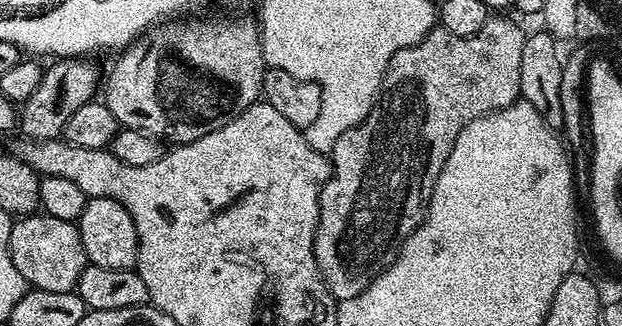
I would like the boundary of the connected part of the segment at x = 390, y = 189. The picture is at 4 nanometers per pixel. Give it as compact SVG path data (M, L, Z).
M489 16L486 24L482 24L482 28L478 32L474 32L474 36L454 36L442 28L433 28L418 44L394 52L394 56L384 73L380 93L377 94L376 101L372 104L372 111L357 126L342 132L342 136L338 136L338 144L334 144L330 155L332 174L320 193L320 215L314 236L314 256L318 260L320 275L324 278L324 283L328 286L328 291L333 298L345 302L354 296L358 296L398 257L400 250L404 247L404 242L424 220L432 189L438 180L438 172L442 172L442 164L446 164L446 160L454 148L454 140L458 140L462 128L466 128L466 124L478 120L484 114L491 114L493 110L505 110L507 106L512 105L520 98L522 44L526 34L525 31L520 31L520 26L515 22L515 20L517 21L515 17L512 17L513 19L504 17L508 16Z

